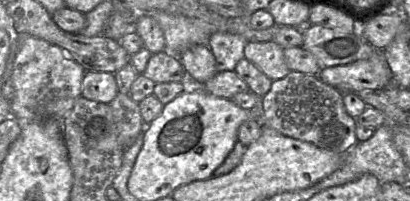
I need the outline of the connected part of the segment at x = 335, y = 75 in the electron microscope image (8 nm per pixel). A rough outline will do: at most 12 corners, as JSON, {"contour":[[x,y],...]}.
{"contour":[[383,51],[318,77],[339,91],[384,89],[393,75]]}

